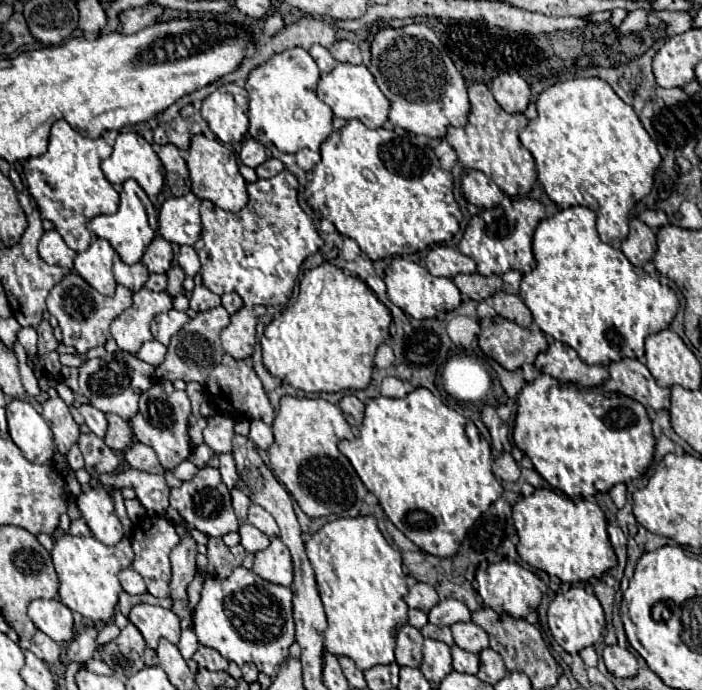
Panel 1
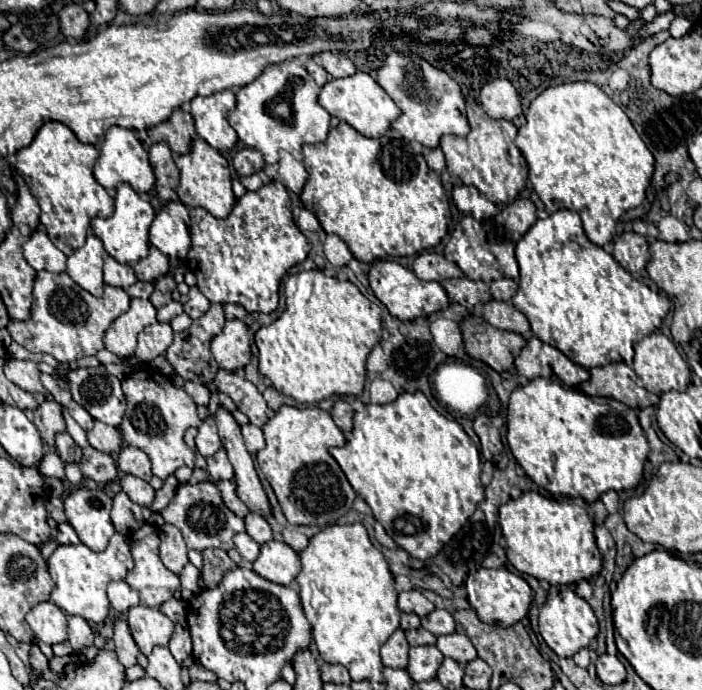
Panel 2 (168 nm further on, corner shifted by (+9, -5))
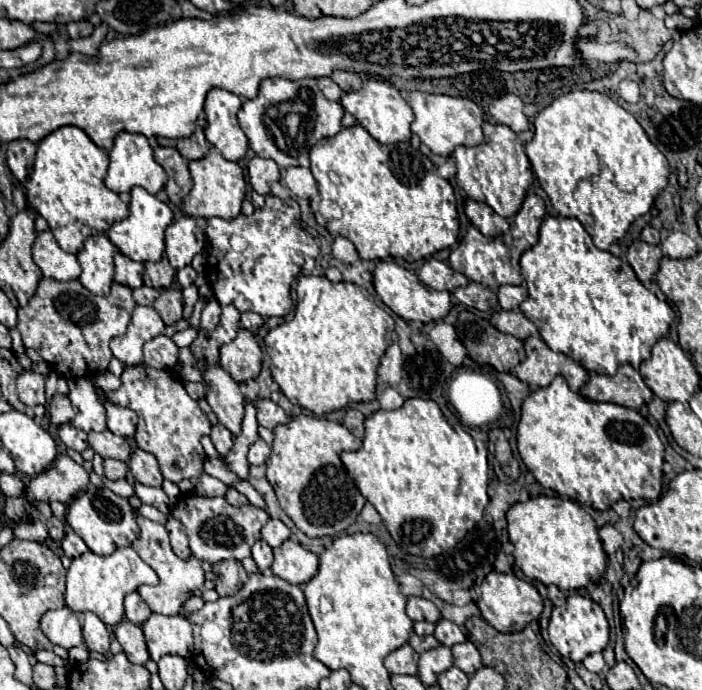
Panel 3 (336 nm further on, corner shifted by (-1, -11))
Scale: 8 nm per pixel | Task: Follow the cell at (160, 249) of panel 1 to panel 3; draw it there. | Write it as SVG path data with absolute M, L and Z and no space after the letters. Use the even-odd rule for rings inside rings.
M162 257L156 263L144 263L144 277L148 281L148 285L156 287L156 289L168 289L174 283L174 275L176 271L170 267L168 257Z

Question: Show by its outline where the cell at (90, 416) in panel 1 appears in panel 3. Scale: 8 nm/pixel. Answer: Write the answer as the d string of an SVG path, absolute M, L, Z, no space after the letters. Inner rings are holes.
M70 379L68 381L68 397L76 409L76 417L72 419L74 427L82 431L106 431L106 409L98 395L92 389L96 385L90 379Z

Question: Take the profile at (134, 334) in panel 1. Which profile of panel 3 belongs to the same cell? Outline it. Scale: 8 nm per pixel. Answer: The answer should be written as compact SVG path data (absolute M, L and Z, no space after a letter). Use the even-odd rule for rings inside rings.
M138 305L132 313L128 331L110 341L112 355L126 367L142 363L142 345L164 331L164 323L154 307Z

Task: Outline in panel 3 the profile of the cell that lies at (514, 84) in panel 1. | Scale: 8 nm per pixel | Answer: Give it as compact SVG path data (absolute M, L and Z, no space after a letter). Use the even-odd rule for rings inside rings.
M504 95L504 97L490 103L488 115L494 123L506 125L514 133L520 133L520 131L526 131L530 127L522 109L524 109L524 103L518 95Z

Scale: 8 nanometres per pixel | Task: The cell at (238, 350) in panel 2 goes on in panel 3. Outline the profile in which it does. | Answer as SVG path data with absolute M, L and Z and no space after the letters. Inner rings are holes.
M240 329L234 341L220 347L220 365L236 383L256 379L262 367L262 351L254 335L246 329Z

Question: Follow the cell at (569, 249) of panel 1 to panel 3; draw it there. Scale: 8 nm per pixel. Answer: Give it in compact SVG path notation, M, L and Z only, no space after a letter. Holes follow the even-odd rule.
M546 215L540 225L538 243L520 257L520 271L528 289L528 299L520 305L522 313L538 327L540 337L552 351L572 357L588 371L614 375L624 363L638 369L644 361L642 347L652 347L662 339L674 321L672 307L636 279L628 261L618 259L608 251L600 251L578 219Z

